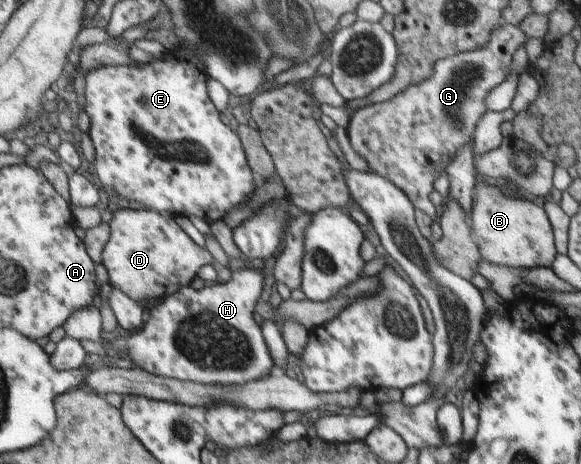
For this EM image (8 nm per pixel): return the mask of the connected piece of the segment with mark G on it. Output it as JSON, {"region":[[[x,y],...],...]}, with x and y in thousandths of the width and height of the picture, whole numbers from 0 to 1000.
{"region":[[[862,52],[852,60],[840,95],[818,110],[797,110],[769,125],[759,125],[750,131],[745,142],[745,159],[738,168],[721,181],[707,181],[676,207],[673,216],[621,228],[609,239],[596,276],[597,297],[608,323],[632,345],[635,369],[642,375],[652,373],[652,379],[659,379],[663,388],[671,388],[690,407],[694,418],[701,420],[714,450],[750,472],[756,453],[738,431],[740,416],[749,409],[745,405],[749,388],[769,366],[769,353],[787,336],[787,323],[814,306],[824,254],[835,241],[842,241],[835,224],[836,209],[859,177],[873,172],[880,155],[876,151],[880,121],[905,91],[904,71],[893,60],[893,54]]]}

